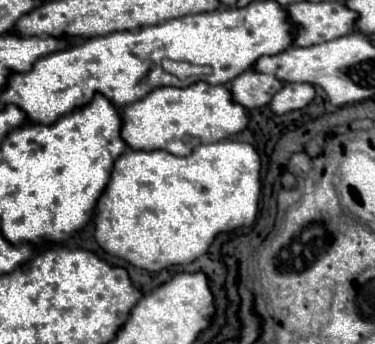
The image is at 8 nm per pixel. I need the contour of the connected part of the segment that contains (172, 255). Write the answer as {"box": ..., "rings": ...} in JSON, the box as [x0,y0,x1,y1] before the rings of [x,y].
{"box":[95,138,261,273],"rings":[[[228,138],[227,141],[197,145],[189,157],[175,157],[167,151],[123,153],[113,167],[109,185],[97,203],[95,241],[99,247],[119,259],[129,261],[151,273],[169,265],[187,265],[207,253],[219,233],[251,227],[258,218],[261,195],[261,159],[253,145]]]}

